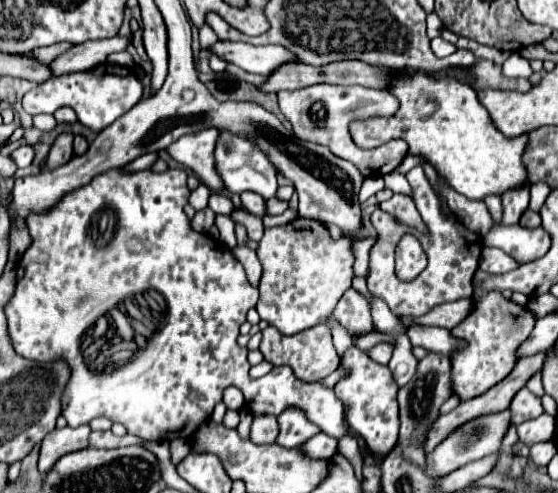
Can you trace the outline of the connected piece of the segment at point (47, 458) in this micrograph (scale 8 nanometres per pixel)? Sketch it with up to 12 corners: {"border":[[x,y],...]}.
{"border":[[88,425],[54,429],[40,445],[40,475],[88,447]]}

